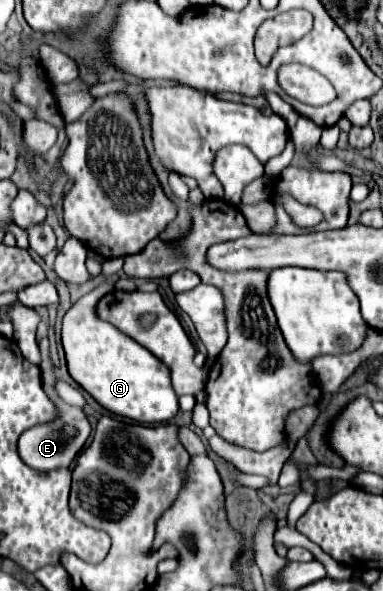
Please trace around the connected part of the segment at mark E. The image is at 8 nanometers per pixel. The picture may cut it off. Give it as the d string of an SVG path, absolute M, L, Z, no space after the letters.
M41 339L39 341L39 349L41 349L41 377L43 377L43 389L49 395L49 399L53 401L53 405L57 407L57 417L53 421L47 421L43 425L35 425L31 429L27 429L21 437L19 437L19 457L35 471L55 471L55 469L67 469L73 459L79 455L79 451L83 449L89 433L91 433L91 425L87 421L87 415L83 413L81 407L69 405L65 403L57 391L55 391L55 367L53 361L49 357L49 341Z

